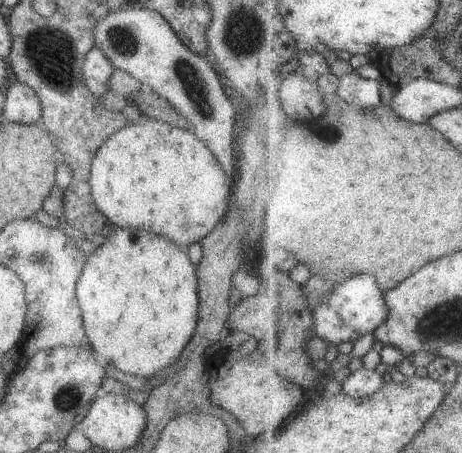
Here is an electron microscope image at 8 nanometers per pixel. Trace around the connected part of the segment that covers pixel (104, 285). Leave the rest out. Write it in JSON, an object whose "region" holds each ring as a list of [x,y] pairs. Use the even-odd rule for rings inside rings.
{"region":[[[142,229],[105,231],[107,239],[83,265],[75,295],[96,359],[104,366],[151,378],[175,363],[195,331],[198,295],[195,266],[185,249]]]}

